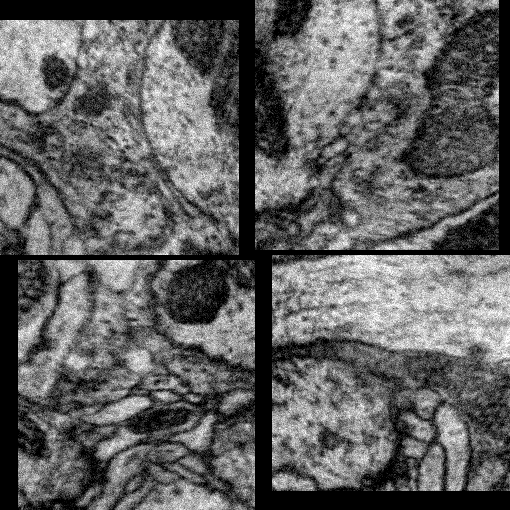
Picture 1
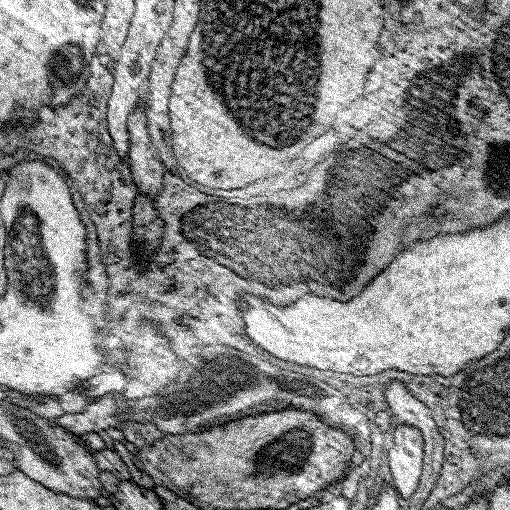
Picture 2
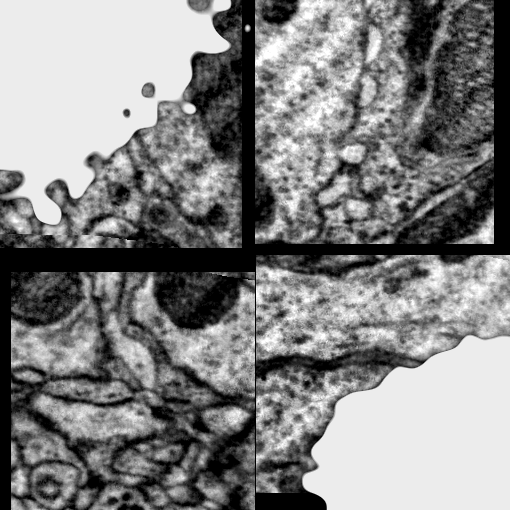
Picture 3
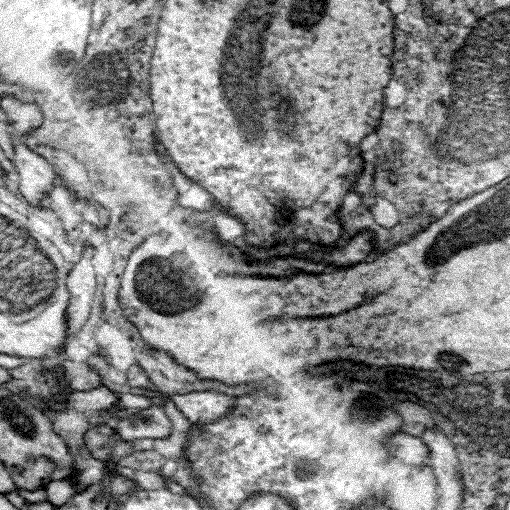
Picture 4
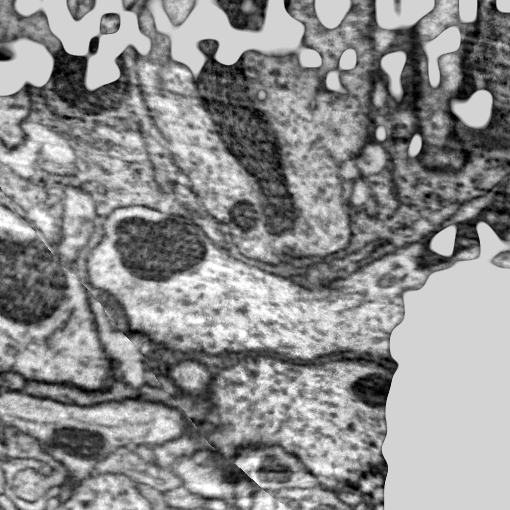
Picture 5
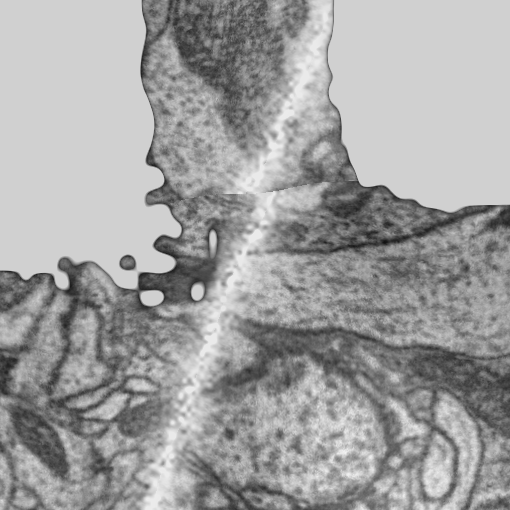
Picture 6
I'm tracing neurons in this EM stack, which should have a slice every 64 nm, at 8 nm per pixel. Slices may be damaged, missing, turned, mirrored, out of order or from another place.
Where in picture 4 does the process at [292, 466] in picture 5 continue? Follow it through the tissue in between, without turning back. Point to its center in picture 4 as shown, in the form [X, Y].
[274, 509]

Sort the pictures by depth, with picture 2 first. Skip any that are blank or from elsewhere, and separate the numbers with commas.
2, 6, 1, 4, 3, 5

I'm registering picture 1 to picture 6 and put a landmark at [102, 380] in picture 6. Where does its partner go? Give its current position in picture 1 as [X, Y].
[105, 389]

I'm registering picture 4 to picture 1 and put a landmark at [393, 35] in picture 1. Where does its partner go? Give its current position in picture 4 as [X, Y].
[403, 34]

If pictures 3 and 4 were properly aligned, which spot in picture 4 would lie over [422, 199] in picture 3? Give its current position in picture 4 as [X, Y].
[450, 205]

